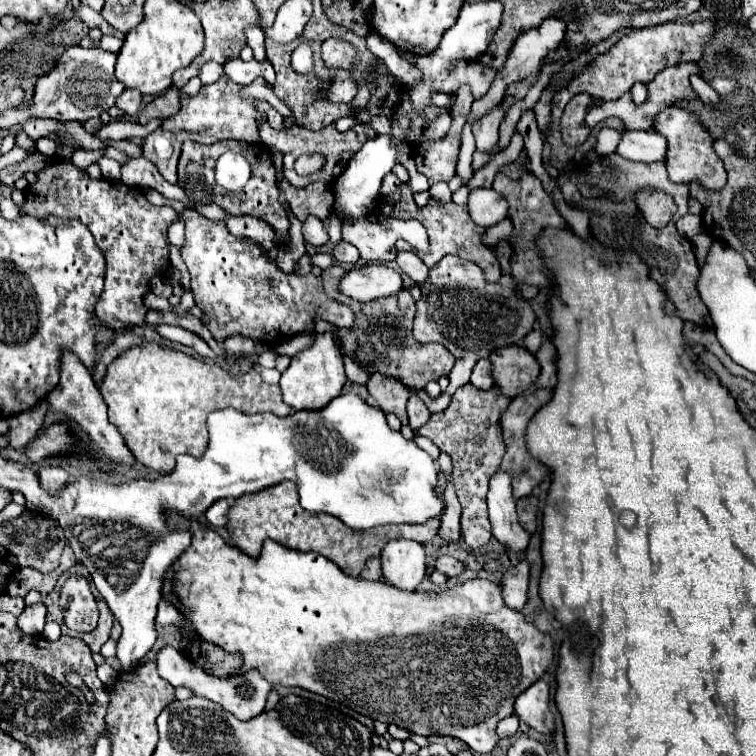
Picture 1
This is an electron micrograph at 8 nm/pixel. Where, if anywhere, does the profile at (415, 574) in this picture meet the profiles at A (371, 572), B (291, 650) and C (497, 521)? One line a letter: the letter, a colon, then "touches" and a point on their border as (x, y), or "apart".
A: touches (381, 568)
B: touches (397, 588)
C: apart

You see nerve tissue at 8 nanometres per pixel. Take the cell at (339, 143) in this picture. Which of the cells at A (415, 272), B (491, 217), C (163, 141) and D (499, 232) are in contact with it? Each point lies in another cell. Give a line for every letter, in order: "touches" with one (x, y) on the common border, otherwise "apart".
A: apart
B: apart
C: touches (259, 134)
D: apart

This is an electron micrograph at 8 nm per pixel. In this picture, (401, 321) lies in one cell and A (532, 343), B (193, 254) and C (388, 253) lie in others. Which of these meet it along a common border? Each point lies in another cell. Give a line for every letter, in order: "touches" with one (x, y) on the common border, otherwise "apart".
A: apart
B: touches (353, 321)
C: apart

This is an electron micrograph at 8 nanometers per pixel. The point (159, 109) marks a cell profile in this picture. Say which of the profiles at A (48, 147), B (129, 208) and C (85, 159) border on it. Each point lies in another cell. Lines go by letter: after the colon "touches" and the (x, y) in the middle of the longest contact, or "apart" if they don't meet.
A: apart
B: apart
C: apart

